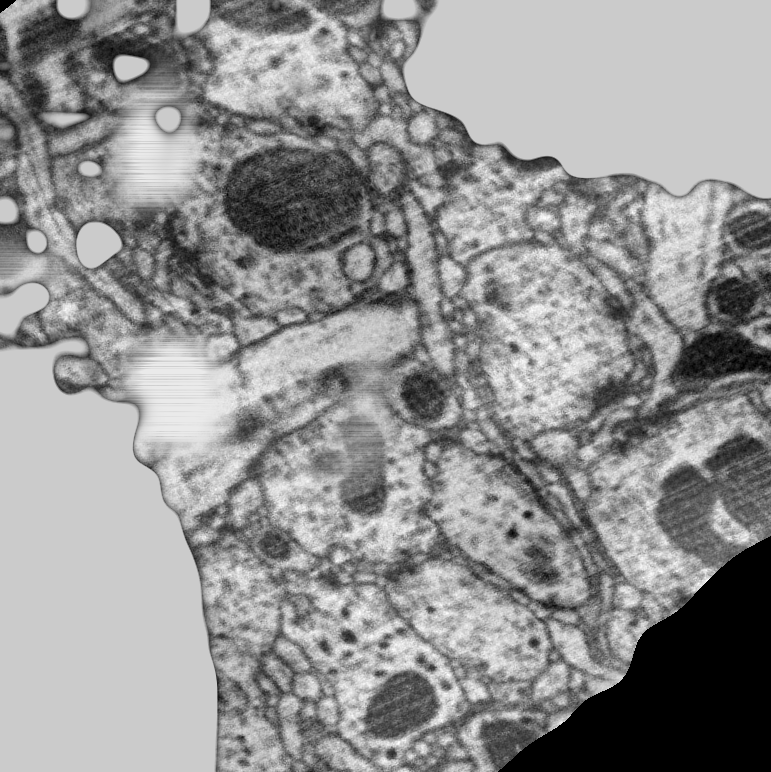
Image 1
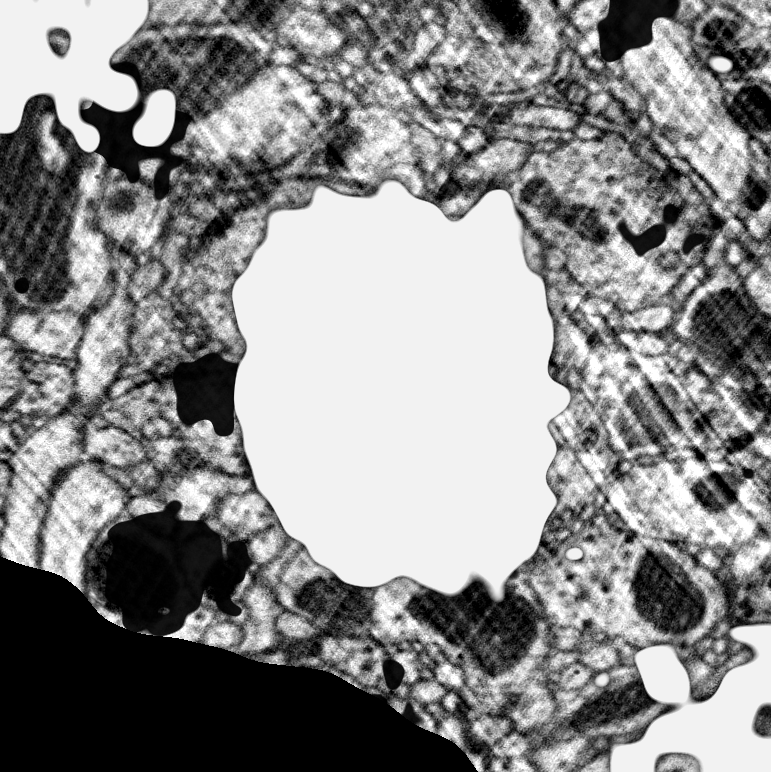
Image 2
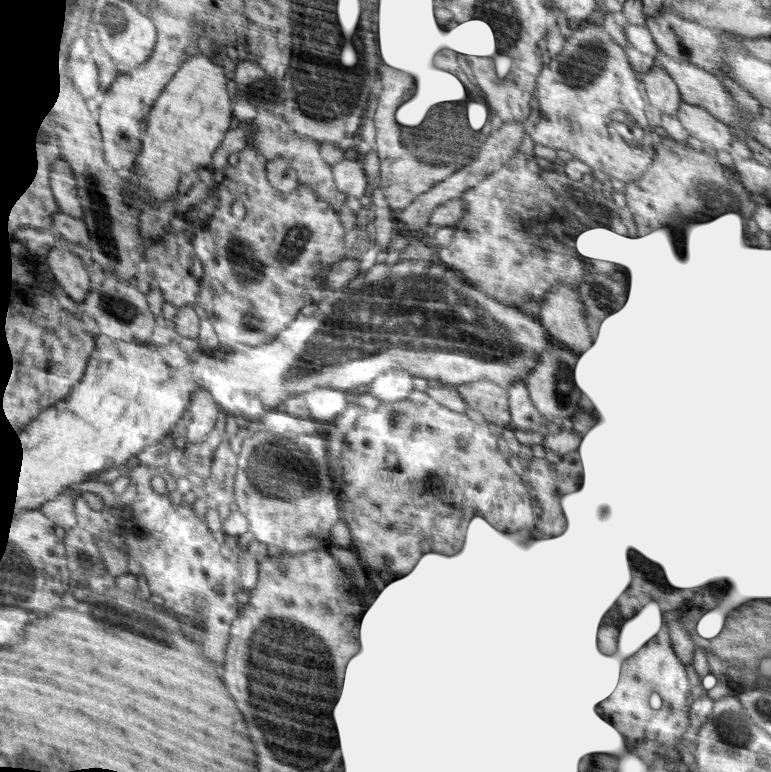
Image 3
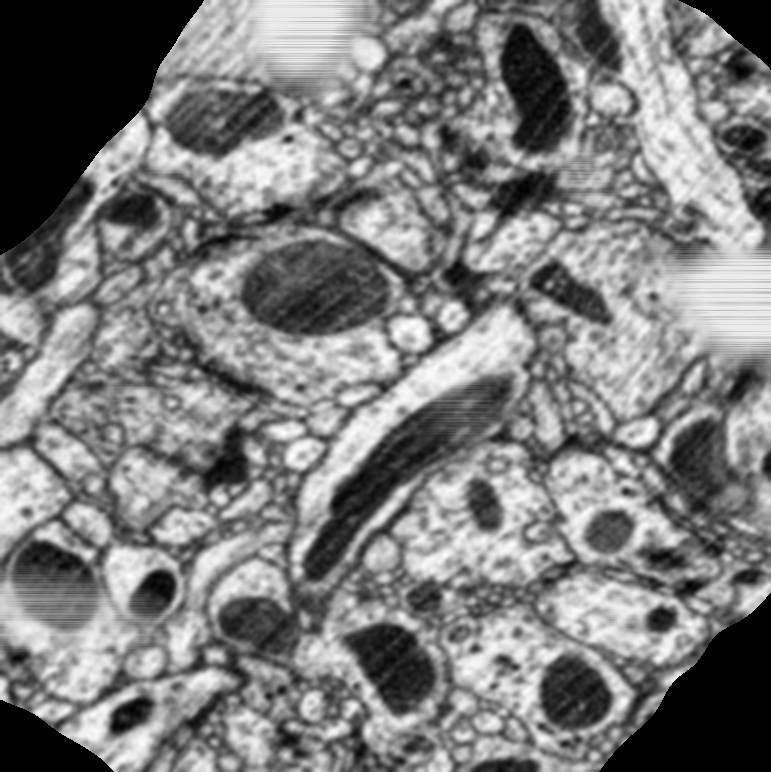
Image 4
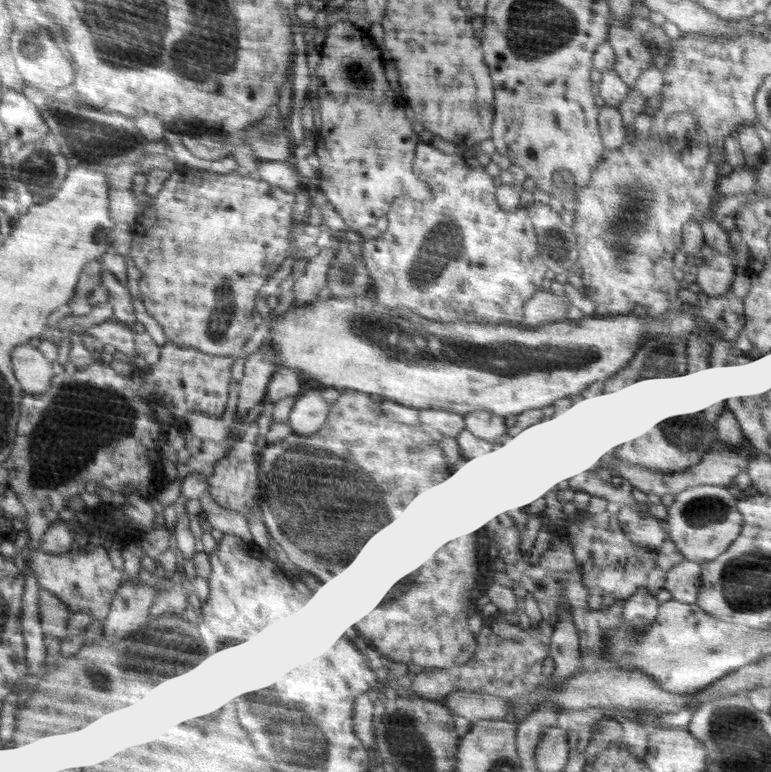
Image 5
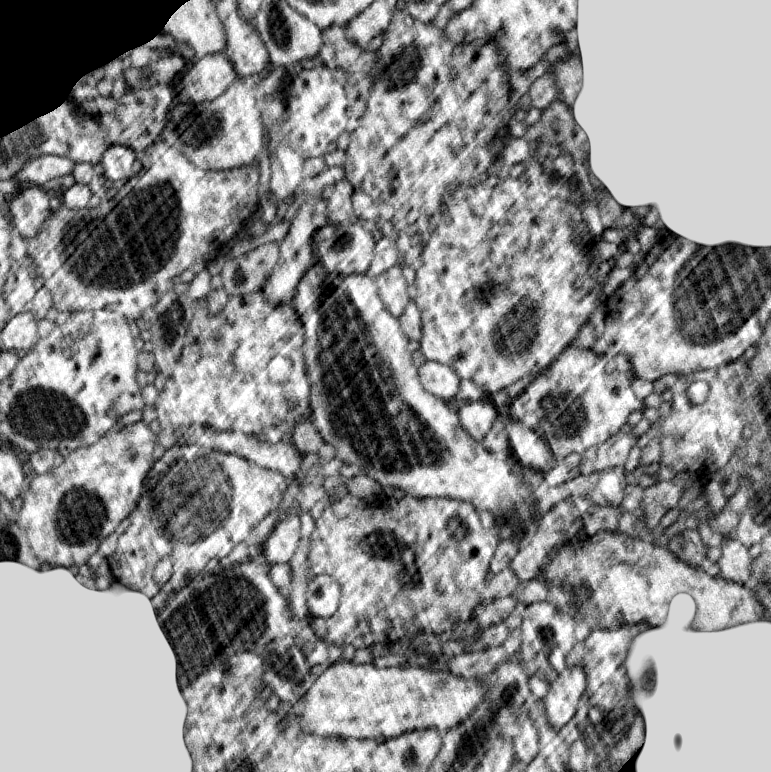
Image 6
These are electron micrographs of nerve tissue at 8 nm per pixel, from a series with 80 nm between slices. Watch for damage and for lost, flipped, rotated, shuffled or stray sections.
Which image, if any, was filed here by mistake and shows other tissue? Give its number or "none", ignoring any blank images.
none

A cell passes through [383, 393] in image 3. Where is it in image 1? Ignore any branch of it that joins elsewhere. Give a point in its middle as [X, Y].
[357, 265]

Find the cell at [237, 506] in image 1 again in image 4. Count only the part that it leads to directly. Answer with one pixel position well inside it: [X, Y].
[380, 555]

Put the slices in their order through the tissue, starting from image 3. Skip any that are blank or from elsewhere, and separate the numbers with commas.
3, 6, 2, 4, 5, 1

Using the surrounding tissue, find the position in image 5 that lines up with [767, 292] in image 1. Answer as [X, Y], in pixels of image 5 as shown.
[6, 163]

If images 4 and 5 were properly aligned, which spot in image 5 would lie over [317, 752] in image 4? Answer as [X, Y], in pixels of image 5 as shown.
[748, 239]

